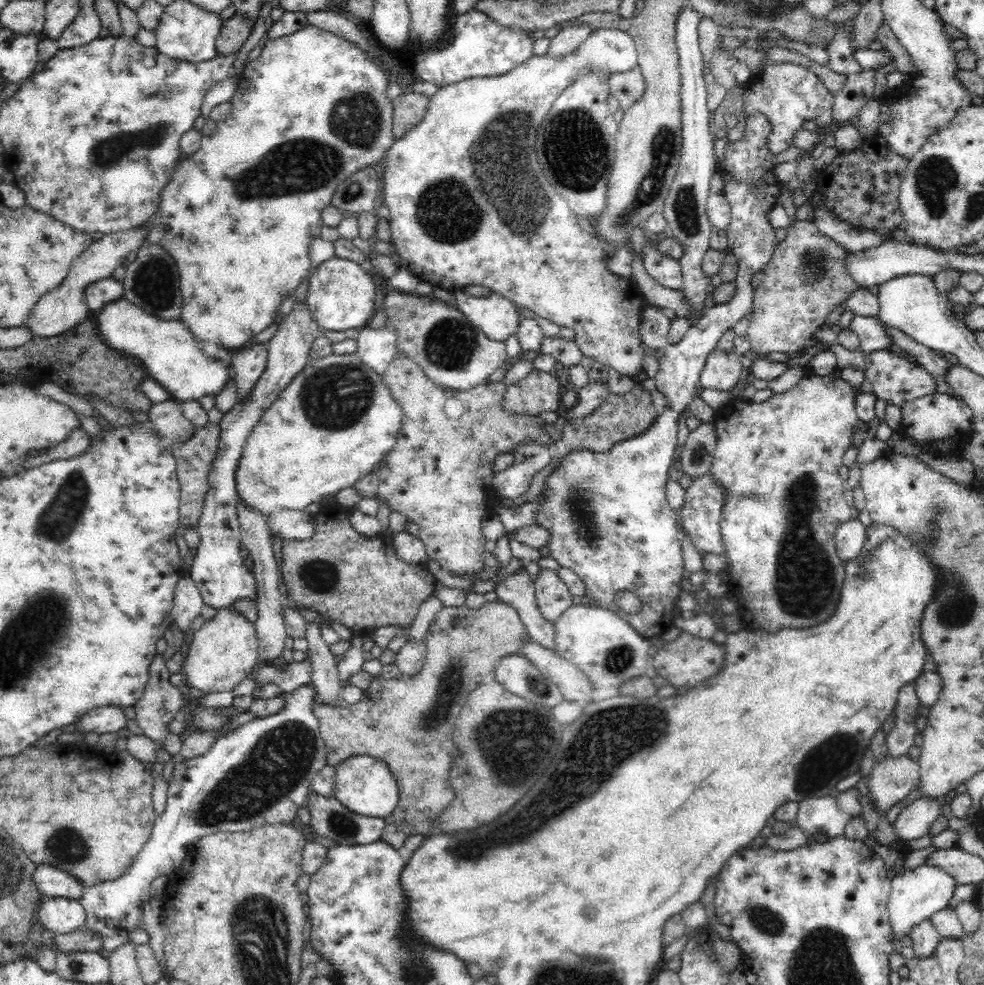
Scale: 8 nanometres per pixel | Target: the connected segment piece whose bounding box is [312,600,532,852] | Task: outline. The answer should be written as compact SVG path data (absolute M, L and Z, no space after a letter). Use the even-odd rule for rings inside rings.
M486 602L478 610L468 610L464 606L460 608L442 608L434 620L430 622L430 630L426 634L426 660L424 668L416 676L402 676L398 680L380 680L374 678L368 692L364 692L364 698L358 704L352 704L350 708L328 708L328 706L316 706L312 708L316 718L320 720L320 732L326 744L326 764L336 768L348 758L354 756L372 756L376 760L384 760L396 776L398 788L400 788L400 802L396 812L388 816L386 830L382 834L382 842L388 842L398 852L404 846L404 840L414 834L430 836L438 830L436 822L442 816L442 812L452 804L456 792L452 788L452 776L450 768L454 758L458 756L454 746L454 726L456 720L470 698L474 690L484 686L488 678L492 678L498 662L504 656L520 654L520 648L532 640L528 634L524 622L520 620L520 612L506 602Z

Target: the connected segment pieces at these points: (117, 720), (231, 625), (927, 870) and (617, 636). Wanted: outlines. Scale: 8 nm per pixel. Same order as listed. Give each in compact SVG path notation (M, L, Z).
M94 708L92 712L88 712L86 716L82 716L82 720L78 720L78 734L86 734L86 732L98 732L98 734L106 734L106 732L118 732L122 728L126 728L126 714L122 708Z
M230 608L218 610L218 616L214 620L208 620L208 624L194 634L190 654L182 668L188 680L188 688L200 690L204 696L234 692L248 676L252 676L260 660L258 646L260 644L258 644L254 624L248 624L242 616L230 612Z
M918 866L914 870L908 870L898 874L892 880L892 892L888 900L888 916L890 916L890 928L894 940L902 944L904 936L910 936L912 928L924 920L930 920L938 910L944 910L952 898L956 882L950 878L948 872L936 866Z
M572 606L556 620L556 654L578 666L594 690L616 688L624 680L640 678L650 666L650 648L654 644L640 636L626 620L616 616L612 610L594 606Z

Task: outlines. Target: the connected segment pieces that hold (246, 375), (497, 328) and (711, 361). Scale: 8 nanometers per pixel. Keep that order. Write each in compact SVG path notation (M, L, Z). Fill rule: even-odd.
M254 344L246 346L244 350L238 350L232 358L230 374L236 378L238 388L238 402L246 396L250 396L256 380L262 376L268 364L268 344Z
M460 290L456 292L456 302L458 302L458 310L462 314L466 314L466 318L472 322L474 328L480 328L486 332L488 338L492 338L494 342L506 342L510 336L518 334L520 328L520 312L516 310L518 304L514 304L512 300L504 298L498 292L490 292L486 296L464 296Z
M720 350L712 352L700 374L700 388L730 392L740 382L740 374L744 372L740 360L742 358L736 354L726 354Z

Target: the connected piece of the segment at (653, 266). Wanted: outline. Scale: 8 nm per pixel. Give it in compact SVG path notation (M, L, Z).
M654 242L646 244L648 248L644 250L644 260L642 264L646 266L648 274L664 288L670 290L682 290L684 286L684 276L682 276L682 266L680 260L674 260L670 256L664 256L656 250Z

